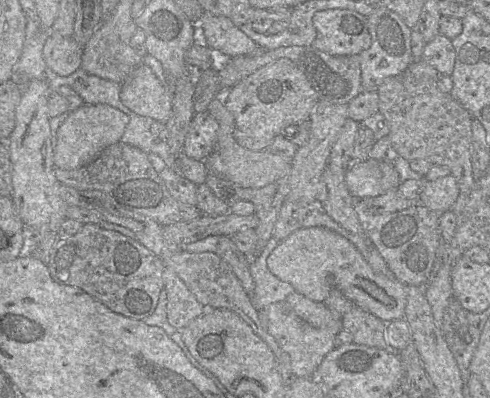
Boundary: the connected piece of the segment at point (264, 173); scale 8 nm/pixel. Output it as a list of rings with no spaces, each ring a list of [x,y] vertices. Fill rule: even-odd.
[[[215,97],[208,105],[207,111],[218,122],[216,151],[224,165],[224,179],[243,188],[259,189],[283,177],[289,176],[290,160],[267,151],[250,151],[241,147],[234,138],[234,119],[225,106],[222,97]]]

